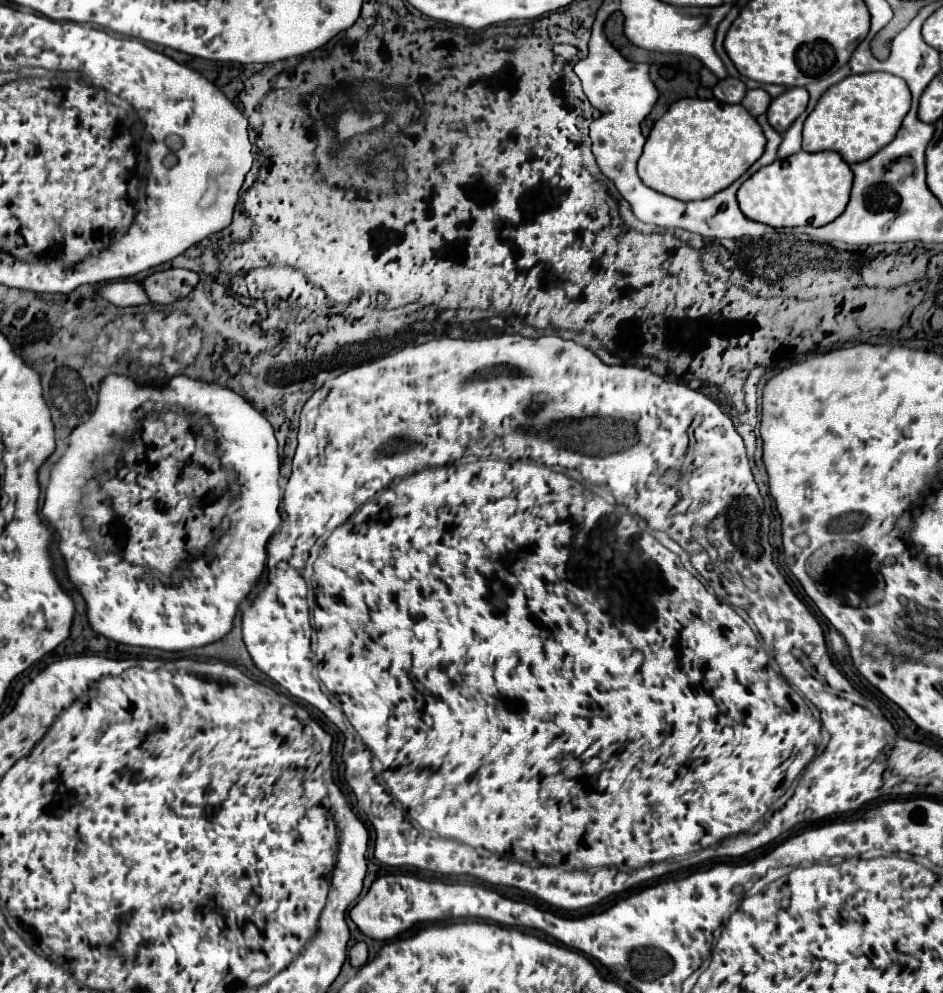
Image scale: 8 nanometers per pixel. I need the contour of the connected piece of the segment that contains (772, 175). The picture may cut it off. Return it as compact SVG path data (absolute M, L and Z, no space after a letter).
M801 151L759 169L739 187L737 201L745 217L771 227L823 227L845 211L851 183L853 173L839 153Z

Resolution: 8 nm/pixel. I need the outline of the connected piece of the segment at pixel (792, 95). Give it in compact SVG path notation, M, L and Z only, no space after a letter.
M791 87L779 97L775 97L767 109L767 117L775 131L785 133L789 125L805 111L809 101L809 93L805 87Z

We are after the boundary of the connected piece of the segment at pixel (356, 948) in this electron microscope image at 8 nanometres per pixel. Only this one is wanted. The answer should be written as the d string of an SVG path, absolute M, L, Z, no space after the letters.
M357 943L351 947L349 963L351 967L363 967L367 963L367 945L365 943Z

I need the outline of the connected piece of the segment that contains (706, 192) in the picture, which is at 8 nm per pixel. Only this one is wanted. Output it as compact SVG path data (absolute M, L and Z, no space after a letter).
M679 99L653 125L639 159L641 181L679 201L707 199L737 181L765 149L765 137L741 105L723 105L715 99Z

